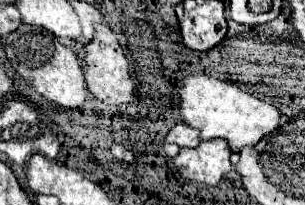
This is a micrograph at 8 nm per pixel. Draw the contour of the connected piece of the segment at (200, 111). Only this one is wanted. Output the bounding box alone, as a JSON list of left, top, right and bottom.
[179,75,285,151]

